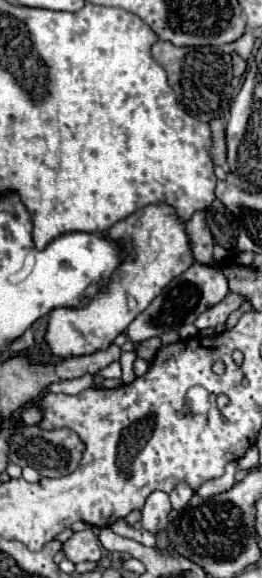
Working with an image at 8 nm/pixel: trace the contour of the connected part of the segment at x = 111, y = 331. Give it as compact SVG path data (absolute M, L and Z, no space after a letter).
M151 204L139 208L131 216L117 222L107 234L125 246L129 258L83 310L51 312L45 340L53 354L67 358L107 350L113 340L135 320L135 316L141 314L173 278L183 274L195 262L185 226L185 220L181 220L175 214L175 208L169 204Z

